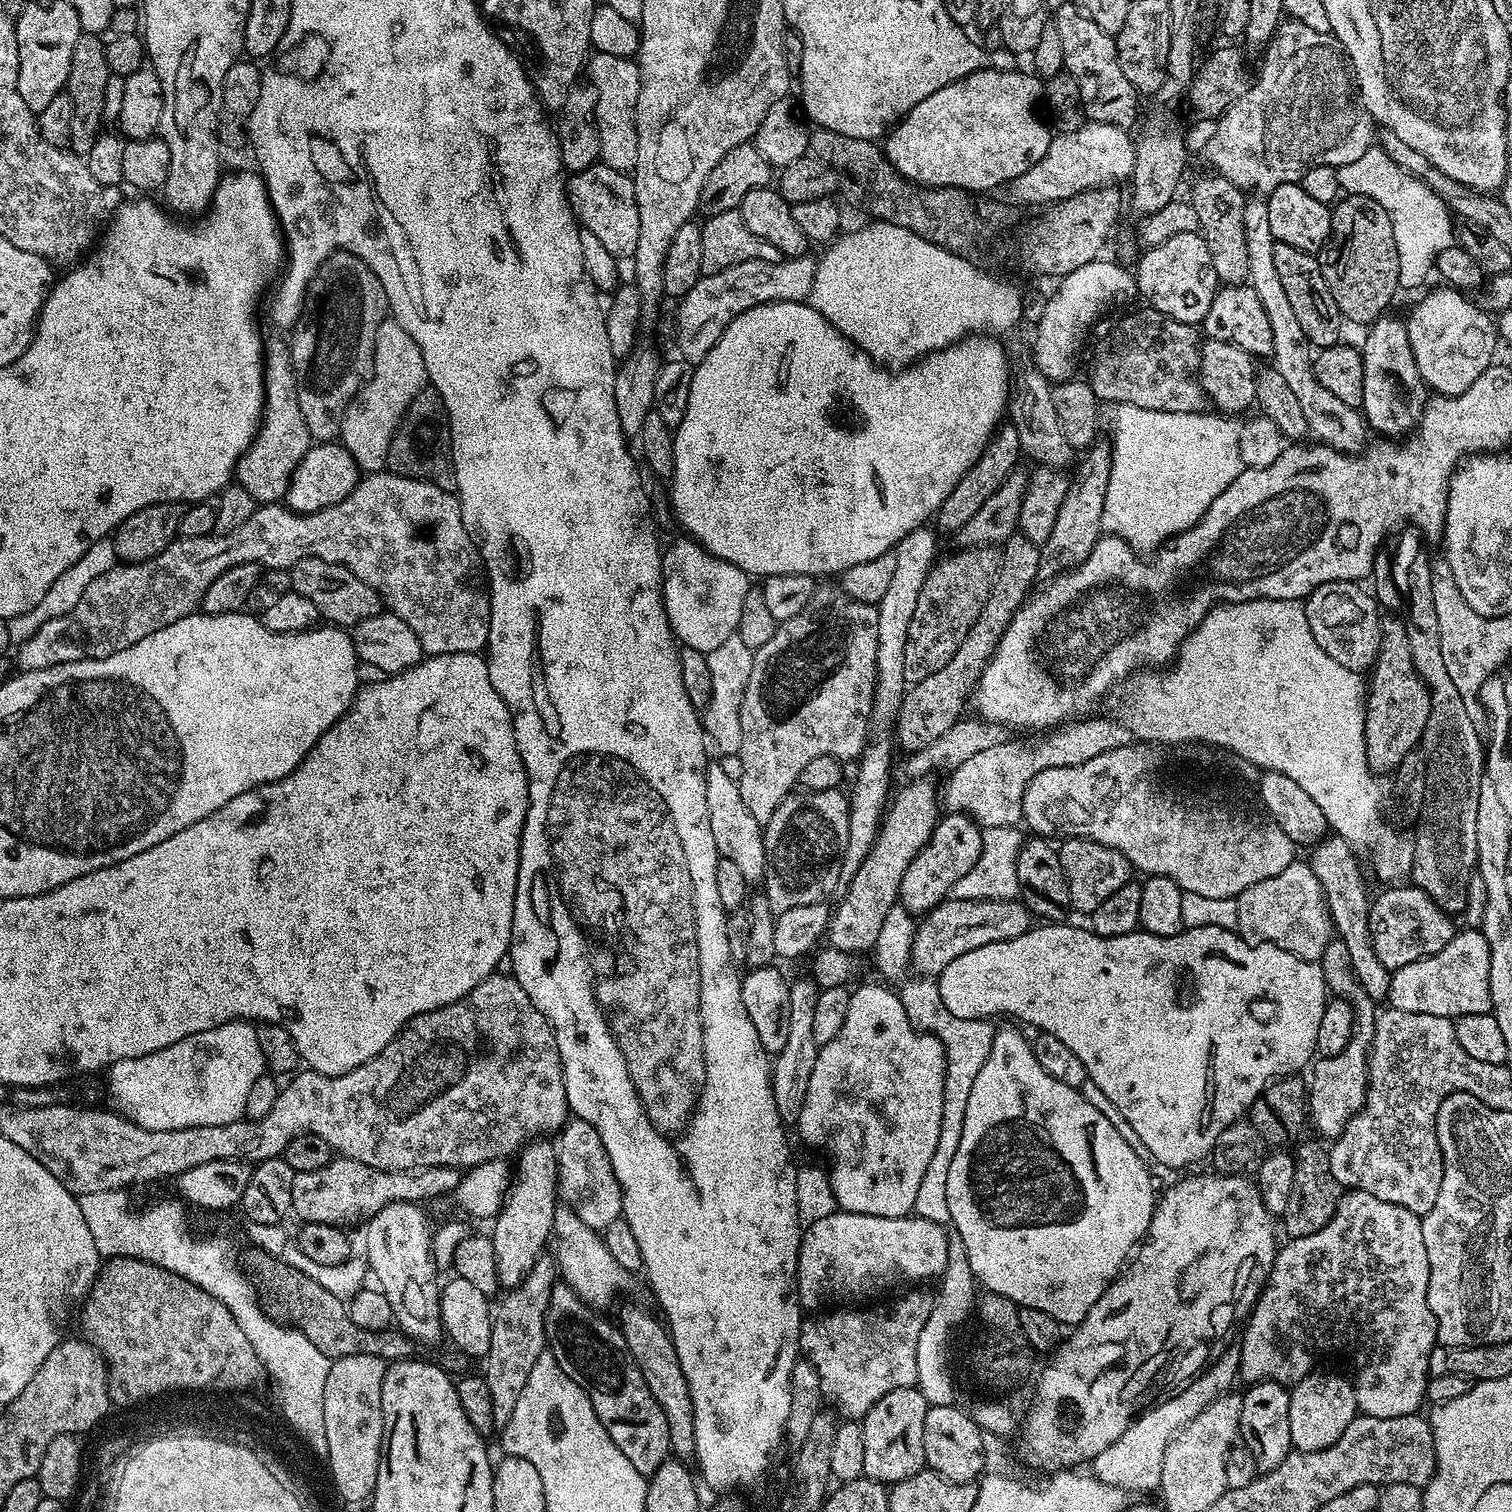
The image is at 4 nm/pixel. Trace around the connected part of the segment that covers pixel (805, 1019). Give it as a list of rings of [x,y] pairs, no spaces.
[[[811,979],[795,980],[790,984],[790,1027],[786,1033],[786,1046],[782,1046],[780,1052],[775,1053],[772,1065],[772,1093],[774,1094],[774,1106],[778,1106],[780,1120],[786,1126],[796,1126],[800,1123],[802,1114],[802,1102],[806,1102],[806,1086],[810,1086],[810,1070],[814,1070],[818,1045],[814,1042],[813,1019],[814,1002],[818,1002],[820,988]]]

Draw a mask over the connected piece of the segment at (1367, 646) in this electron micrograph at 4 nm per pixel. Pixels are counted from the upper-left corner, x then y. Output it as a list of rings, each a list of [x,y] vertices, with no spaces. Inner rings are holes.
[[[1335,580],[1318,586],[1303,601],[1306,622],[1310,622],[1310,634],[1314,634],[1314,642],[1338,662],[1338,666],[1346,666],[1346,670],[1367,673],[1376,663],[1376,655],[1380,649],[1382,631],[1382,612],[1376,603],[1375,596],[1367,587],[1355,580]]]

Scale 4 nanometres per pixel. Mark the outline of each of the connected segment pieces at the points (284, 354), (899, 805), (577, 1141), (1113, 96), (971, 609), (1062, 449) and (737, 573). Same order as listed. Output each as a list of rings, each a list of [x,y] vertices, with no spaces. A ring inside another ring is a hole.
[[[268,340],[264,354],[264,414],[260,418],[260,429],[251,446],[240,455],[234,473],[235,483],[249,491],[257,505],[274,504],[283,501],[288,494],[290,478],[302,462],[302,458],[314,441],[302,418],[302,406],[298,406],[296,371],[292,365],[289,345],[280,340]]]
[[[912,778],[907,782],[909,784],[891,799],[874,846],[866,854],[862,866],[858,866],[851,882],[843,889],[844,897],[840,905],[831,909],[826,940],[838,951],[857,954],[867,948],[868,951],[875,949],[882,922],[886,922],[886,914],[897,907],[900,899],[902,874],[906,874],[906,866],[914,862],[914,854],[926,846],[930,834],[934,834],[936,821],[942,815],[938,788],[936,790],[931,784],[931,779]]]
[[[569,1119],[560,1129],[555,1145],[559,1199],[575,1212],[581,1222],[597,1230],[621,1219],[624,1210],[622,1190],[594,1128],[585,1120]]]
[[[1075,2],[1060,4],[1057,8],[1055,5],[1050,16],[1050,23],[1058,30],[1058,38],[1062,41],[1064,71],[1072,75],[1074,82],[1078,82],[1078,90],[1082,90],[1085,117],[1098,124],[1109,124],[1125,130],[1131,129],[1131,124],[1137,123],[1138,94],[1134,86],[1130,86],[1126,74],[1122,74],[1115,35],[1102,30],[1102,26],[1090,22],[1090,18],[1082,14],[1082,10]]]
[[[992,546],[961,548],[953,553],[933,564],[926,582],[922,582],[922,594],[918,594],[918,606],[914,606],[914,618],[910,618],[906,654],[902,658],[905,685],[938,674],[954,658],[954,650],[962,646],[962,638],[970,634],[970,626],[974,626],[978,614],[982,614],[982,606],[986,606],[986,598],[990,598],[990,586],[994,586],[1000,565],[997,549]]]
[[[1029,366],[1029,368],[1020,368],[1017,372],[1015,369],[1014,383],[1010,388],[1007,415],[1010,417],[1011,424],[1018,430],[1020,451],[1025,457],[1030,456],[1032,459],[1037,460],[1035,462],[1037,465],[1064,470],[1067,469],[1068,463],[1070,463],[1069,465],[1073,463],[1074,449],[1070,442],[1066,442],[1066,434],[1062,434],[1062,426],[1058,423],[1058,410],[1054,410],[1054,394],[1052,390],[1053,385],[1047,376],[1040,373],[1039,368]]]
[[[683,538],[662,552],[664,605],[672,634],[685,648],[705,654],[718,650],[726,638],[736,635],[738,618],[750,587],[750,577],[738,566],[710,554],[695,540]]]

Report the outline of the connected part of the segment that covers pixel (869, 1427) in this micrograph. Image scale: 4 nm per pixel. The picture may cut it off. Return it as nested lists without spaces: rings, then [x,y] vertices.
[[[918,1387],[890,1390],[886,1398],[878,1398],[871,1410],[864,1415],[862,1427],[865,1440],[865,1477],[879,1480],[885,1486],[910,1478],[925,1467],[922,1446],[922,1426],[926,1422],[929,1402]]]

